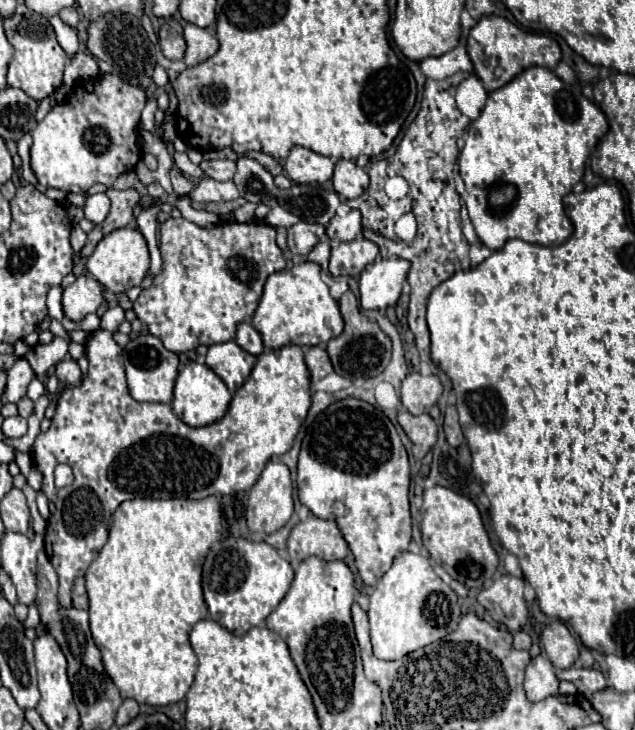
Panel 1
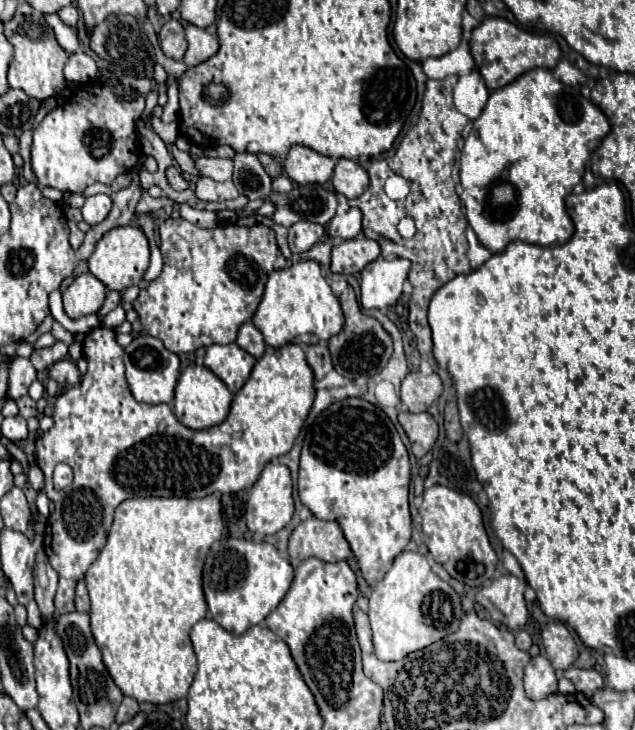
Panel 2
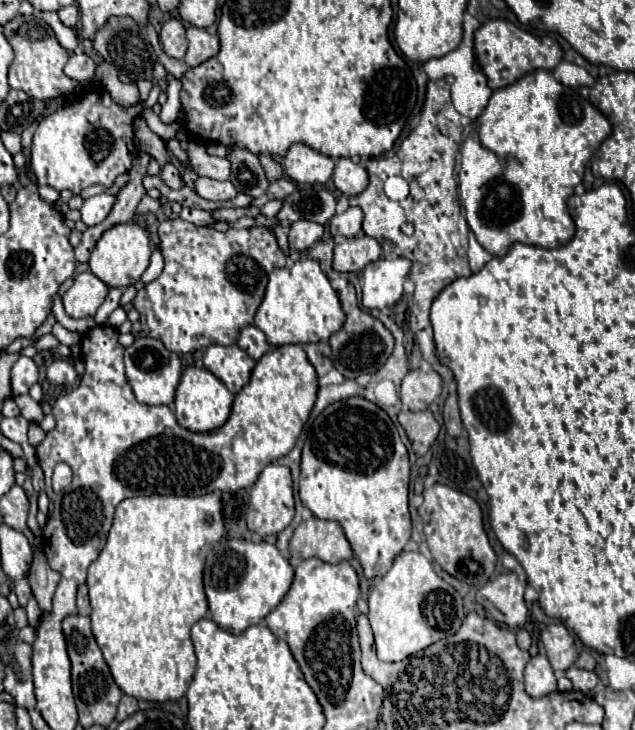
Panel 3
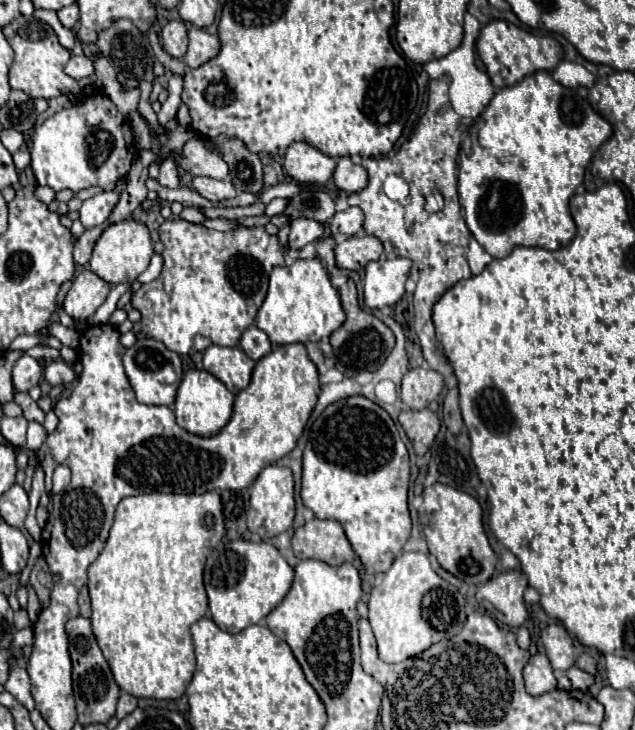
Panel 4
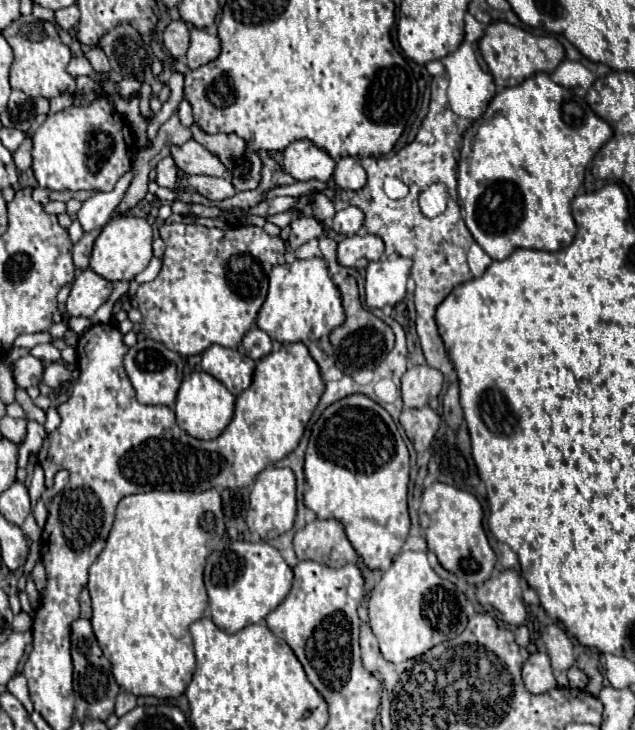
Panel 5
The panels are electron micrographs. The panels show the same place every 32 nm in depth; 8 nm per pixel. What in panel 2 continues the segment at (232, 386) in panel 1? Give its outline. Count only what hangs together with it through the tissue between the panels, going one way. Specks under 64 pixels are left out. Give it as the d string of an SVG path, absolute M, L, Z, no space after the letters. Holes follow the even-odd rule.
M212 344L206 348L204 364L228 386L230 392L238 392L246 384L256 358L238 344Z

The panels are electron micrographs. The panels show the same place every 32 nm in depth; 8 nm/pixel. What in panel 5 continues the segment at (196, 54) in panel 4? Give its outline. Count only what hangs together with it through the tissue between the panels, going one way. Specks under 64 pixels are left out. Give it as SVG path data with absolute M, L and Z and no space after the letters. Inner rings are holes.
M192 28L190 36L190 48L186 54L186 64L190 70L196 70L212 60L216 60L220 54L220 38L208 34L206 30Z

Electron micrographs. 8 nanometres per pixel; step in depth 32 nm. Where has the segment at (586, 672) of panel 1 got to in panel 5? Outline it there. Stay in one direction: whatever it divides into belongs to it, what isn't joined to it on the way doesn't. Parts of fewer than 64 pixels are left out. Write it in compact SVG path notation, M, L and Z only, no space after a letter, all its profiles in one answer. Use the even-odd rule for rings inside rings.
M572 666L568 670L568 680L570 680L570 686L578 688L578 690L584 690L586 684L588 684L588 676L580 668L576 668L576 666Z

